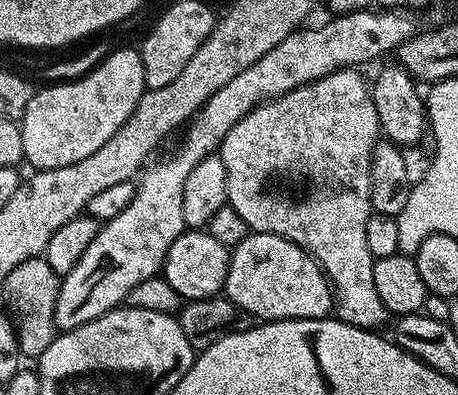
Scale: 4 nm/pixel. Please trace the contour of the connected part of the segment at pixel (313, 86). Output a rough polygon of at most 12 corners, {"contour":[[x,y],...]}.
{"contour":[[340,69],[221,141],[246,230],[306,249],[336,320],[391,314],[367,251],[370,82]]}

